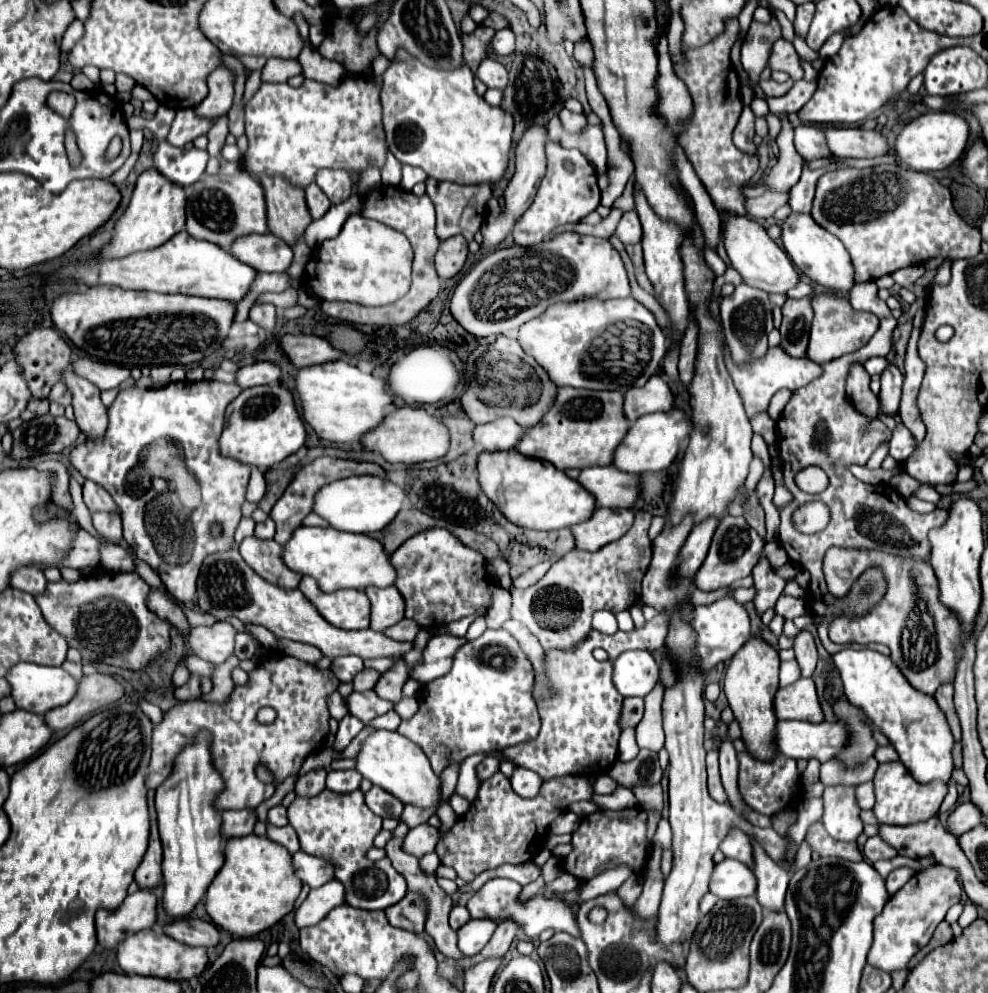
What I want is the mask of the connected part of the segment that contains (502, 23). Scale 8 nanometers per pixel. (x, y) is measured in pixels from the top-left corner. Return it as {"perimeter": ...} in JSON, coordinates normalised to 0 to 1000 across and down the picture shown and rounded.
{"perimeter":[[[497,12],[495,18],[493,18],[489,24],[495,26],[495,28],[501,28],[501,30],[507,30],[507,28],[513,28],[513,26],[515,26],[513,18],[507,16],[507,14],[503,14],[503,12]]]}

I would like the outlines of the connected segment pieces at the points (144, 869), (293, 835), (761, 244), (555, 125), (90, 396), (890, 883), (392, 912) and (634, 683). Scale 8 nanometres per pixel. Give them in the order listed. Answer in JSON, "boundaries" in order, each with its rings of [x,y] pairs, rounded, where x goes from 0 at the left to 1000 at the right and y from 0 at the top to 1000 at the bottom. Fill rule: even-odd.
{"boundaries":[[[[153,816],[153,844],[151,844],[151,854],[147,864],[143,866],[141,874],[137,876],[137,888],[141,894],[157,894],[163,888],[163,866],[165,866],[165,858],[163,858],[163,846],[161,846],[161,838],[159,838],[159,830],[157,830],[157,820]]],[[[270,830],[270,844],[276,846],[278,850],[284,850],[286,854],[290,854],[295,860],[305,856],[303,852],[303,846],[301,846],[301,838],[290,830],[286,834],[280,834],[280,832],[274,832]]],[[[734,216],[730,222],[730,232],[732,232],[734,254],[740,262],[740,268],[750,276],[754,286],[774,292],[778,296],[780,294],[795,296],[799,290],[803,290],[809,284],[809,276],[803,264],[799,262],[795,252],[776,238],[776,232],[768,224],[748,216]]],[[[560,117],[554,125],[556,129],[556,141],[566,143],[572,149],[586,149],[590,153],[590,157],[596,161],[596,165],[604,171],[604,173],[612,173],[612,163],[614,163],[614,151],[612,151],[612,141],[610,141],[610,131],[608,127],[600,127],[594,125],[594,129],[590,133],[584,135],[576,135],[572,133],[566,117]]],[[[72,369],[64,377],[64,385],[68,385],[74,395],[76,423],[82,435],[88,439],[88,443],[102,443],[108,431],[108,411],[102,405],[102,395],[98,389],[78,379]]],[[[908,874],[908,876],[904,876],[900,882],[898,882],[898,898],[900,898],[900,902],[904,902],[906,898],[910,898],[918,888],[920,888],[920,884],[924,882],[926,878],[922,876],[922,874]]],[[[412,898],[410,904],[396,914],[390,916],[394,931],[426,941],[430,937],[430,918],[432,918],[432,906],[424,898]]],[[[653,655],[631,657],[622,665],[620,687],[629,701],[655,701],[667,683],[667,673],[661,661]]]]}

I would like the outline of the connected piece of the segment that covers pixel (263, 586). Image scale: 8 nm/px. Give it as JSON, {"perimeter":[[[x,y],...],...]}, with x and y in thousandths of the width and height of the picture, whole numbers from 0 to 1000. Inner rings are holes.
{"perimeter":[[[240,554],[218,556],[207,562],[199,584],[199,608],[203,616],[216,618],[222,624],[228,624],[230,620],[240,620],[248,628],[264,628],[272,632],[280,642],[293,642],[321,651],[333,663],[351,659],[365,661],[367,665],[394,663],[408,661],[420,651],[418,647],[402,647],[394,640],[388,640],[388,636],[378,636],[376,632],[371,634],[339,632],[321,616],[321,612],[309,602],[305,594],[286,594],[282,590],[268,586],[248,568]]]}

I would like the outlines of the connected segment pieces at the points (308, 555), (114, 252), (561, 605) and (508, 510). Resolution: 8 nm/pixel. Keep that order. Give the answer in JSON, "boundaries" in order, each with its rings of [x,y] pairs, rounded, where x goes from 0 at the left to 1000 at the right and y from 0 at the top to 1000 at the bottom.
{"boundaries":[[[[311,532],[299,534],[297,542],[288,548],[286,556],[288,568],[305,578],[317,580],[327,596],[337,596],[345,592],[369,594],[371,590],[390,592],[400,588],[402,576],[394,568],[394,558],[386,552],[386,546],[371,538],[353,538],[339,532]]],[[[157,169],[147,171],[139,181],[131,209],[116,228],[112,244],[104,250],[104,258],[122,260],[139,252],[153,252],[167,246],[173,238],[187,230],[187,205],[189,199],[185,187],[167,181],[167,177],[163,177],[163,173],[157,173]]],[[[643,514],[643,528],[639,534],[629,540],[627,544],[610,550],[604,556],[590,556],[590,554],[578,554],[574,560],[564,564],[558,574],[537,592],[531,594],[521,594],[519,596],[519,610],[517,610],[517,620],[525,626],[529,626],[537,638],[544,640],[548,651],[552,655],[580,655],[592,640],[598,636],[598,622],[604,614],[616,614],[620,618],[637,614],[641,608],[647,604],[647,594],[649,594],[649,582],[655,576],[655,570],[659,566],[659,544],[655,540],[659,526],[659,518],[655,514]]],[[[487,455],[483,463],[487,493],[503,508],[503,514],[519,528],[535,534],[566,534],[586,528],[602,514],[602,502],[570,473],[552,463],[539,463],[519,455]]]]}

